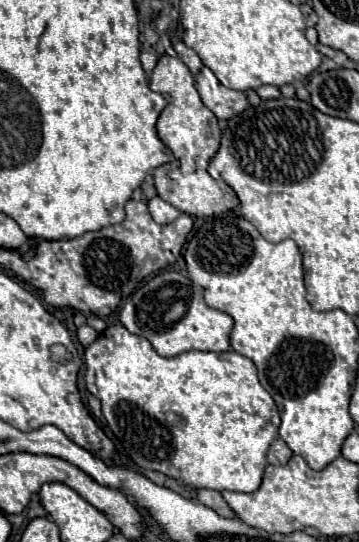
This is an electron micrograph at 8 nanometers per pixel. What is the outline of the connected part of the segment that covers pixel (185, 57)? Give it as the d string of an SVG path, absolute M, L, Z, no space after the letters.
M176 42L176 44L174 44L174 50L176 50L178 58L190 68L192 74L198 74L198 70L204 66L202 60L200 60L200 56L198 56L192 48L188 48L184 42Z

